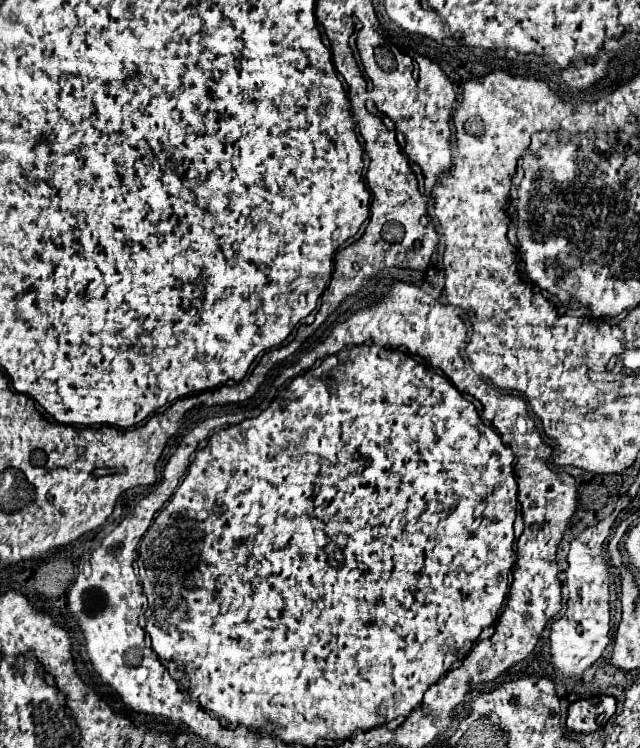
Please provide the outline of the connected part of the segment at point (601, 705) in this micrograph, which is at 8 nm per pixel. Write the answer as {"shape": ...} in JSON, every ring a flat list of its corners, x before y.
{"shape":[[601,694,577,700,569,706,567,728,575,732,593,732,615,714,615,698]]}

